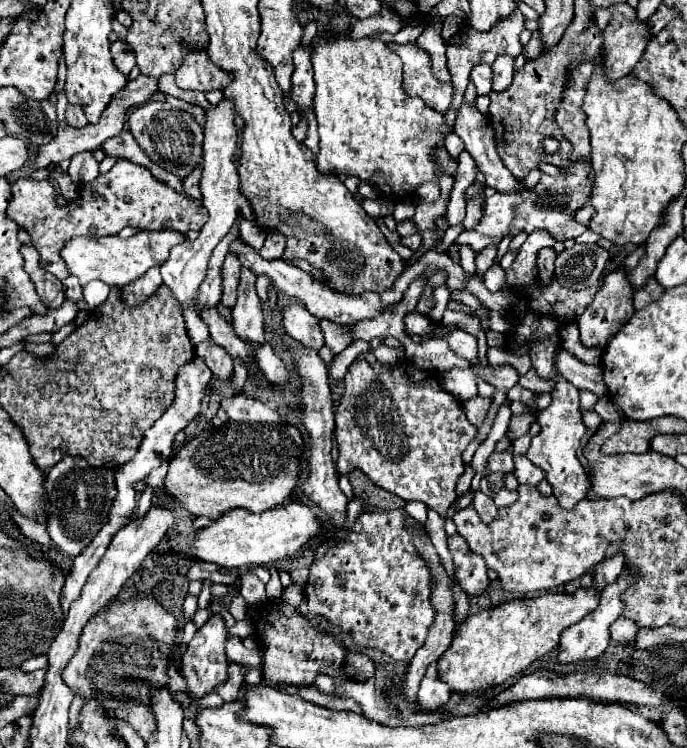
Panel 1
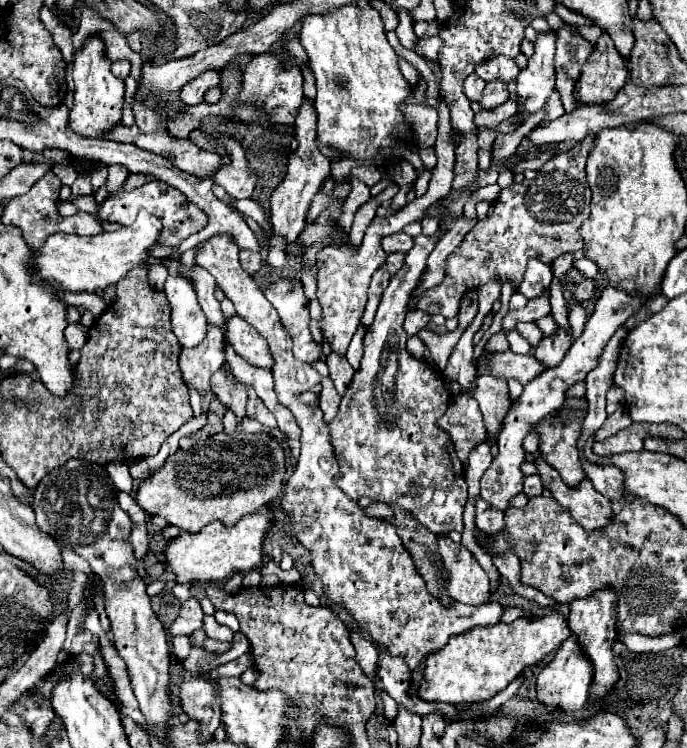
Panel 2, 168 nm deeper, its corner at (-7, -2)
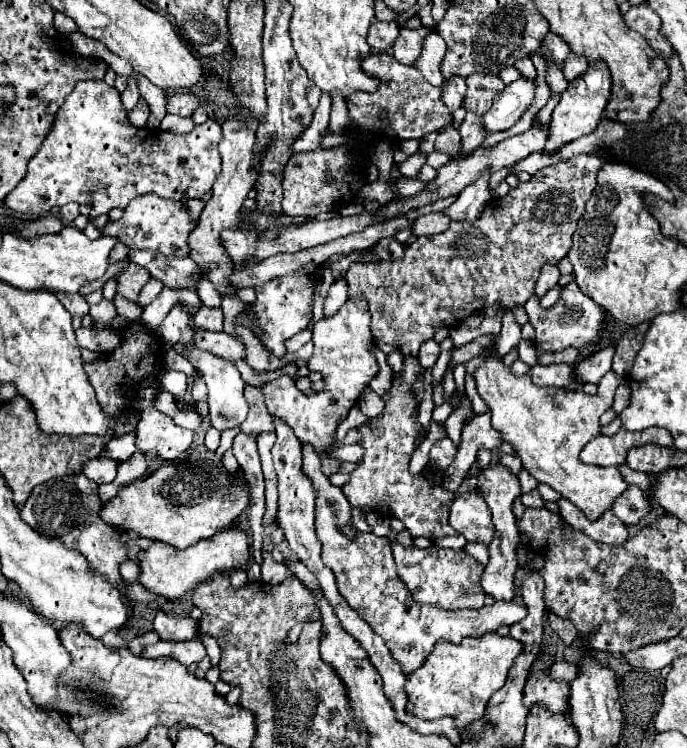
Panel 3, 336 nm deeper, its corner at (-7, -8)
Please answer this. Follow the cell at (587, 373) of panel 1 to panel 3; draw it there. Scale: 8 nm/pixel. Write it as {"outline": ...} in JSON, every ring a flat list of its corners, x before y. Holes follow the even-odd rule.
{"outline":[[570,282,566,286,562,298,552,308,548,308,548,310,542,308,540,296,536,296,536,294,524,304,524,308,528,312,530,324,536,330,536,348,542,350,542,352,558,352,558,350,564,350,568,346,582,348,582,346,593,345,598,347,604,342,602,330,606,328,604,326,606,312,590,296,586,296,576,286,576,282]]}

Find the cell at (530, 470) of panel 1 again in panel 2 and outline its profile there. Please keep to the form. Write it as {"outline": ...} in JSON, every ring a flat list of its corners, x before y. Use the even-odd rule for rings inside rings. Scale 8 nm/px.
{"outline":[[526,476,526,480,524,480,524,494,528,498,534,498,534,496,540,496,542,494,540,476]]}

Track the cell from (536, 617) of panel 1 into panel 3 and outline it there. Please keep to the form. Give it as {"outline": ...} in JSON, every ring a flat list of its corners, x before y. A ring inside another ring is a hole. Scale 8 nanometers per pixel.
{"outline":[[496,632,484,634,482,638,464,638,460,644,438,642,426,662,408,674,408,712,424,720,454,716,460,728,480,720,486,712,490,696,506,684,508,670,512,668,514,658,522,652,522,642,510,636,498,636]]}

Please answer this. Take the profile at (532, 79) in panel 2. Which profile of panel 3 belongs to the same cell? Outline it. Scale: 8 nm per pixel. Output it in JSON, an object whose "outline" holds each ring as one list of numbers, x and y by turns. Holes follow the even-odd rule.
{"outline":[[520,76,516,82,508,84,498,96,494,106,484,114,484,126,488,132,512,128,522,114,530,108,536,98,536,82,532,78]]}

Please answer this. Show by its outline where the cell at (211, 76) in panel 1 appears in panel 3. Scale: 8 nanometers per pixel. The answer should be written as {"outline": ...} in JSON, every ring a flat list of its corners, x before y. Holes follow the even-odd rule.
{"outline":[[174,94,168,98,168,104,166,104,166,110,170,114,180,114,180,116,192,116,192,112,198,108,200,104,200,98,194,96,194,94]]}

